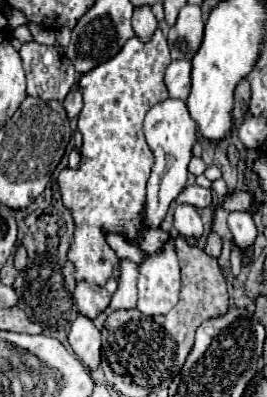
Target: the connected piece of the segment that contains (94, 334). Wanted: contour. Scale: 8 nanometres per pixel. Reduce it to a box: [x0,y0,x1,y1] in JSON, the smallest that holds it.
[68,316,100,370]

